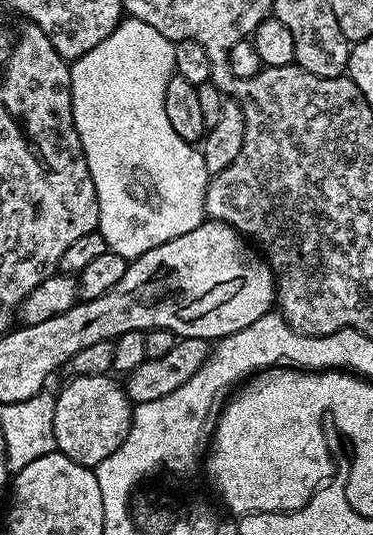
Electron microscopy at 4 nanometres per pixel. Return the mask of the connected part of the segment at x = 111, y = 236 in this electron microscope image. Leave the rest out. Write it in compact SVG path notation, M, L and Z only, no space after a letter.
M133 18L123 19L103 40L94 44L70 64L70 93L72 94L72 114L74 125L78 131L78 137L84 150L84 158L88 162L88 170L92 174L92 182L96 186L96 198L98 199L98 227L96 231L101 234L107 249L120 254L127 262L135 260L140 254L176 238L180 234L188 234L188 230L196 230L207 219L205 196L208 183L208 173L204 166L204 158L201 151L191 141L182 140L176 130L172 130L168 122L168 114L164 114L164 90L170 77L175 75L174 70L174 46L175 41L164 38L160 30L148 26L148 22Z

